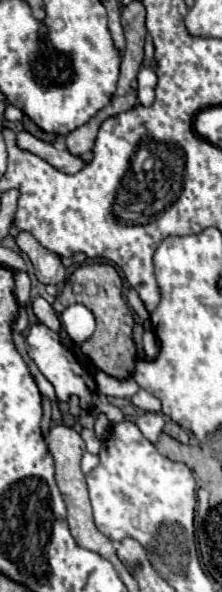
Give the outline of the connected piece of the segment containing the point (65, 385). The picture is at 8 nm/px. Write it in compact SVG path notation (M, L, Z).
M34 324L30 326L28 330L28 336L26 336L26 350L28 350L28 356L36 362L36 366L40 368L40 372L48 378L48 382L54 386L56 390L56 398L60 402L68 402L68 398L72 394L80 396L80 404L82 408L88 410L90 406L90 396L96 388L96 382L94 378L78 364L78 360L72 356L72 352L68 352L62 342L60 342L60 336L56 332L52 332L48 326L44 324Z

